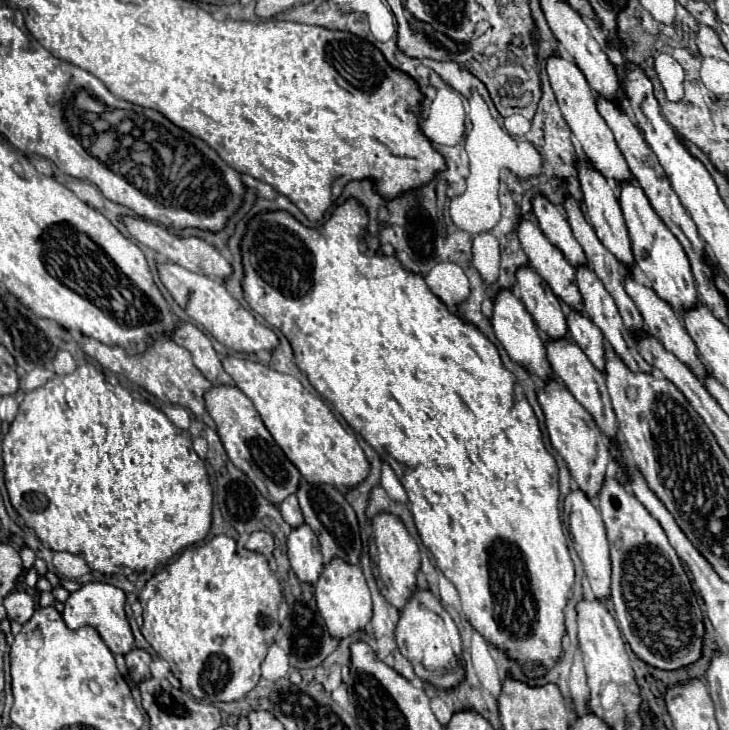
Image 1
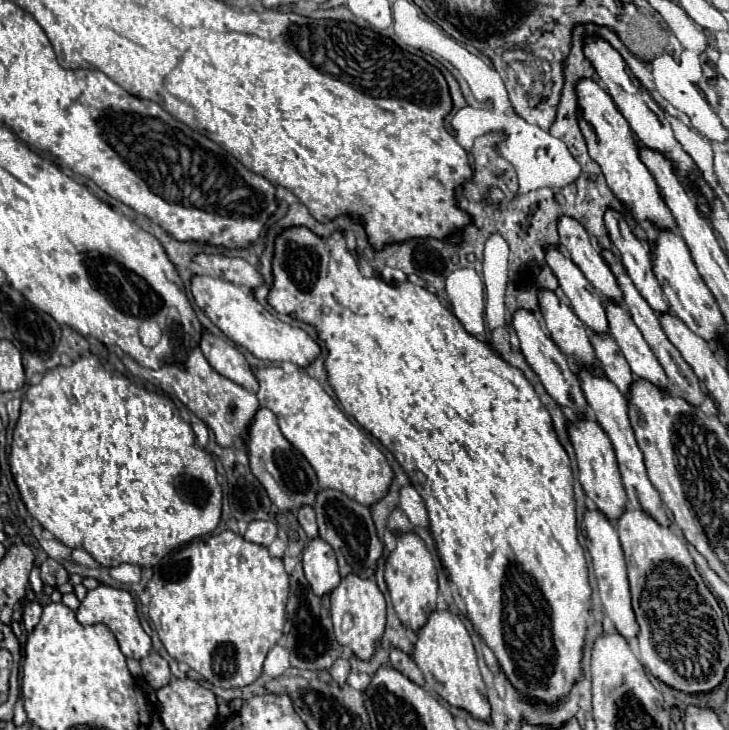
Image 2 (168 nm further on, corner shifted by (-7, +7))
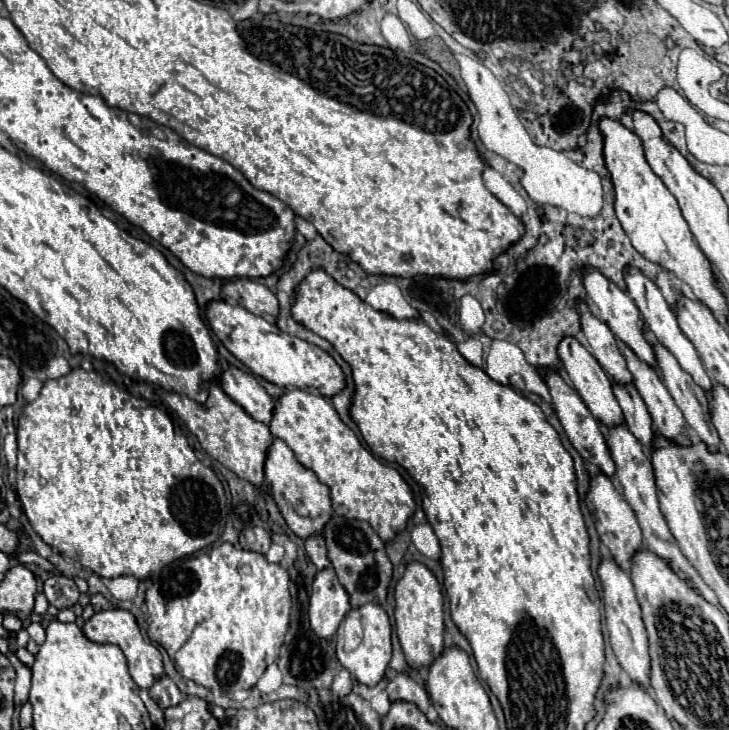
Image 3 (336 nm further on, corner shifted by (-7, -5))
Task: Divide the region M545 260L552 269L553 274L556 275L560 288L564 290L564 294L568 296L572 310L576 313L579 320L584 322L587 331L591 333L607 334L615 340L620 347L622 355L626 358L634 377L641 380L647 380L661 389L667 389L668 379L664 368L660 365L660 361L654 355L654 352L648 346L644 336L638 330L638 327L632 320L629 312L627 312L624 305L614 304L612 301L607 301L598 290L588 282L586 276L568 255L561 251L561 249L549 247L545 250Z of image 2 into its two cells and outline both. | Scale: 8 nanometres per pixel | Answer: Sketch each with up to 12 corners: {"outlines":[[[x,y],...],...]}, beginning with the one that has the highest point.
{"outlines":[[[561,249],[545,260],[587,331],[609,333],[604,298]],[[606,305],[609,335],[634,377],[667,389],[660,361],[624,305]]]}

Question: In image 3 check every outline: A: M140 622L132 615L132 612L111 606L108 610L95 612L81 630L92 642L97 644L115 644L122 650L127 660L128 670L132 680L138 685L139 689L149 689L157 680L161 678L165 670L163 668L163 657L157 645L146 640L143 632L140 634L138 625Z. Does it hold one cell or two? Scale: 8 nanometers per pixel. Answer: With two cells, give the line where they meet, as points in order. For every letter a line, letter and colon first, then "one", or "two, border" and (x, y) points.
A: one

